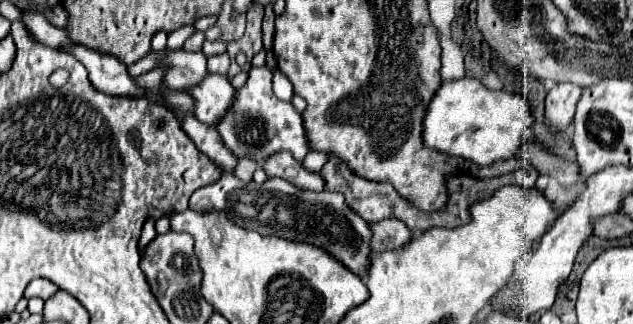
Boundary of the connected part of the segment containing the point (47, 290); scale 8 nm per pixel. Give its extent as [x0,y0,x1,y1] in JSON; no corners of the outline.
[24,280,58,300]

